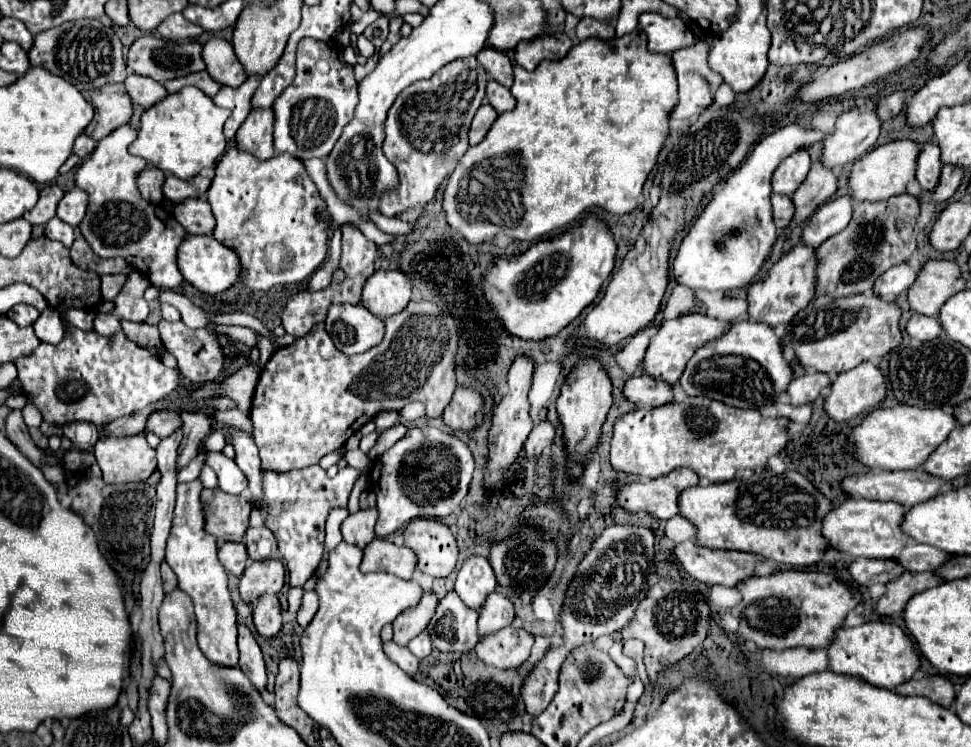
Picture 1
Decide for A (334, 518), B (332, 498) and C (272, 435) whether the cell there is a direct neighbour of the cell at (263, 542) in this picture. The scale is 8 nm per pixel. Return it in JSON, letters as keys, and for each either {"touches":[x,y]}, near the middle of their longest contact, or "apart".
{"A":"apart","B":{"touches":[274,536]},"C":"apart"}

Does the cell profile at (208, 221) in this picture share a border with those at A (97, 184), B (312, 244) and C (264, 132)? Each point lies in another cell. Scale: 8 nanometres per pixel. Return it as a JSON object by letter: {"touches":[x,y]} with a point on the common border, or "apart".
{"A":{"touches":[179,223]},"B":{"touches":[212,214]},"C":"apart"}

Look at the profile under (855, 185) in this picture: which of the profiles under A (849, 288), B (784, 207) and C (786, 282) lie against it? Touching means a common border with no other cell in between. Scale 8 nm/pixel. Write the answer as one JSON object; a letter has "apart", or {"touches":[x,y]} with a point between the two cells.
{"A":{"touches":[879,201]},"B":"apart","C":"apart"}

